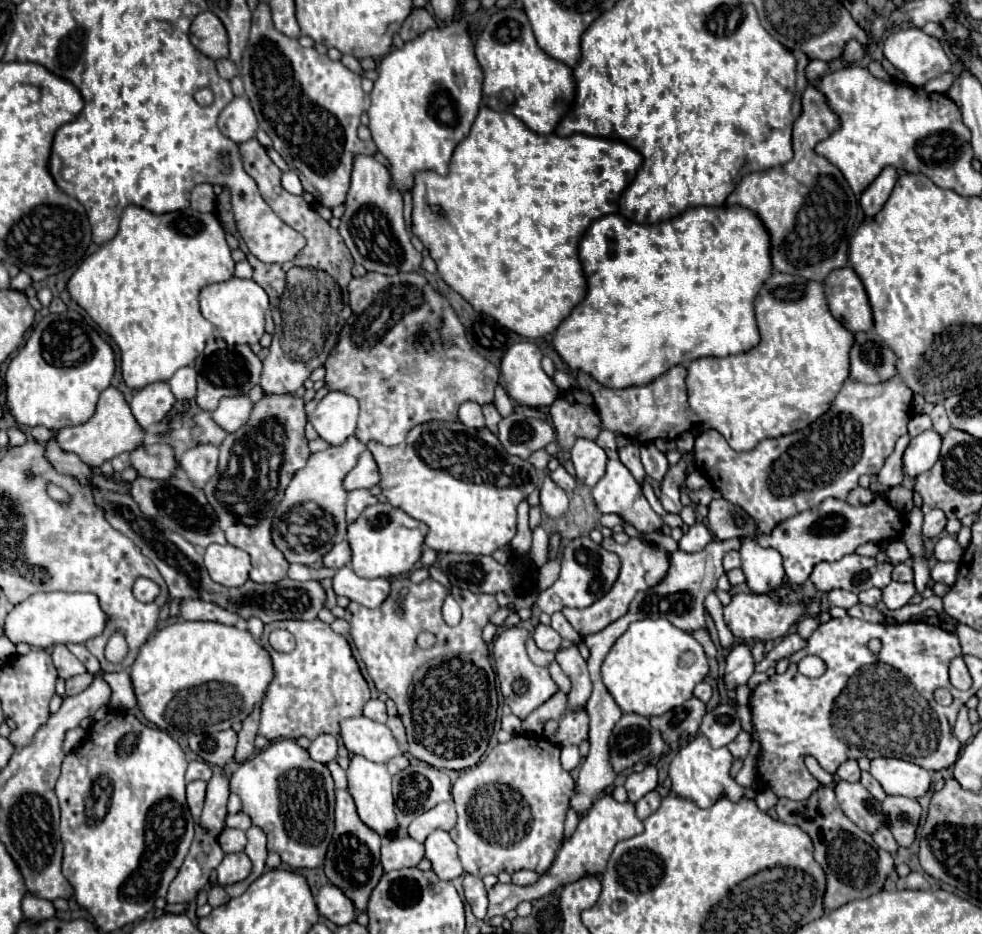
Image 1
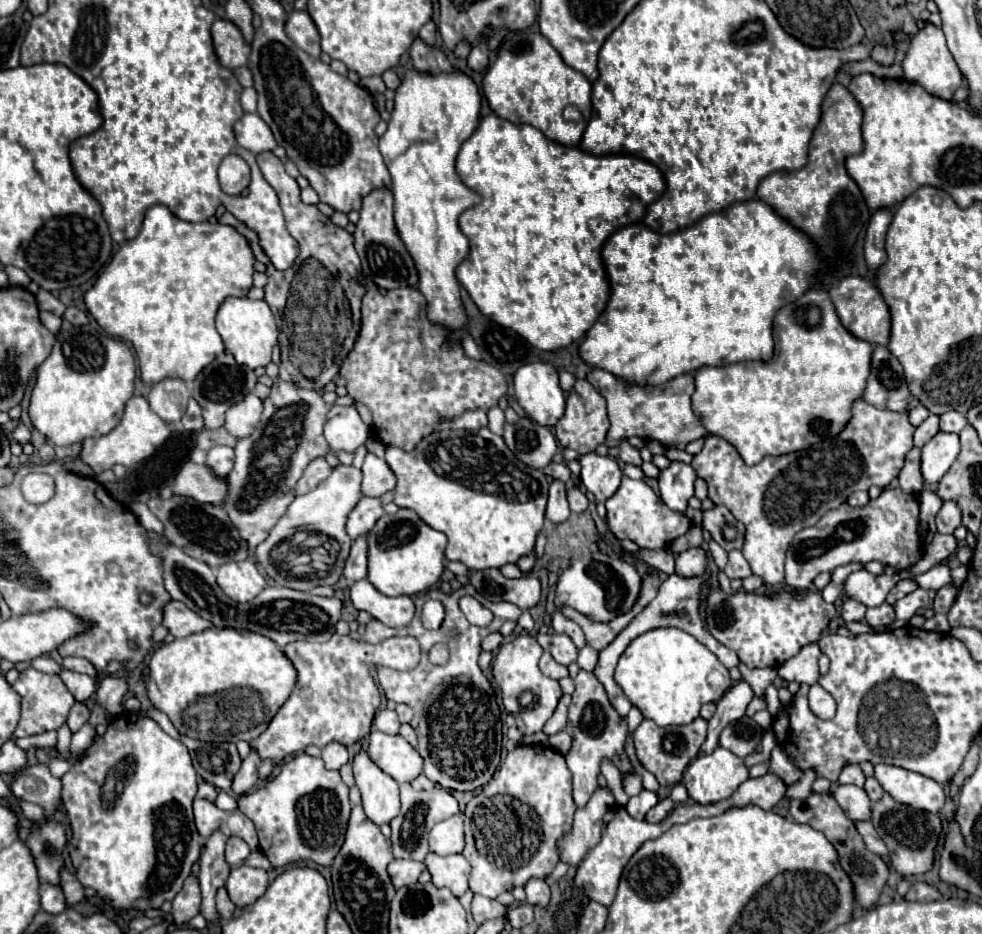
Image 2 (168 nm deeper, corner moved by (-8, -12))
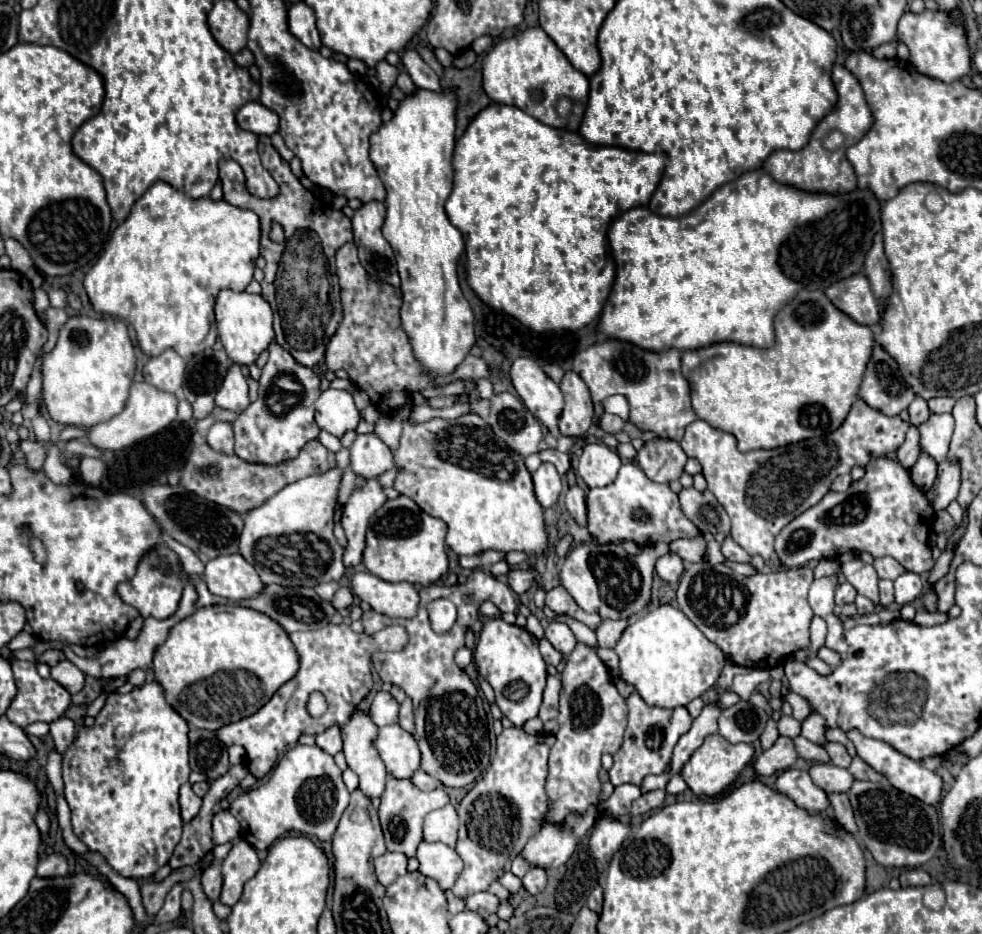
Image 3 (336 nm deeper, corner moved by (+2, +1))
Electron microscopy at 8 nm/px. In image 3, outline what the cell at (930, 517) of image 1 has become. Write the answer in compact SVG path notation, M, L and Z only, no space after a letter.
M941 462L939 470L937 470L935 486L927 492L927 498L929 498L935 512L945 510L957 498L959 484L961 484L961 474L959 474L957 464Z

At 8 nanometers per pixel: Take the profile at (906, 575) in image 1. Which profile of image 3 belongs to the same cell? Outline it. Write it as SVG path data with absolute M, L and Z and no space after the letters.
M879 580L879 592L881 592L883 606L893 604L893 582L891 580Z

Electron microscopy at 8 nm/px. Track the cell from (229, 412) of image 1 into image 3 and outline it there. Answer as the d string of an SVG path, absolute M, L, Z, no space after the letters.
M233 364L229 368L229 374L225 376L225 382L215 396L215 404L219 408L227 408L237 414L243 412L251 404L249 394L247 394L247 378L243 376L243 372L237 364Z

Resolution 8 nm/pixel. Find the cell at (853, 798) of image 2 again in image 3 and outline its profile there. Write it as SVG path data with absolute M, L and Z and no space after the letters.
M815 764L811 770L809 770L813 782L825 790L827 794L843 794L843 792L849 792L851 784L853 784L853 776L849 770L845 768L837 768L833 764Z

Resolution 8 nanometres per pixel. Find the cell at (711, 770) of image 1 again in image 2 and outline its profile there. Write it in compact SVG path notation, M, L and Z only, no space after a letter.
M717 747L711 755L699 755L683 773L683 785L689 797L701 805L731 797L737 787L749 779L749 769L741 757Z

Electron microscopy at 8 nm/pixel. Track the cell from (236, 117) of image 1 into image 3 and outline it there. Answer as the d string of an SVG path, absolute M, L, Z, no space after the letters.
M255 100L243 104L239 112L235 114L235 120L243 130L253 132L253 134L265 134L265 136L275 134L277 124L279 124L277 114Z

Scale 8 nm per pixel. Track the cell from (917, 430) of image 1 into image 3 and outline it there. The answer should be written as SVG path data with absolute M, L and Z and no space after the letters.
M919 396L909 404L907 410L909 410L909 422L911 422L913 426L923 424L923 422L931 416L931 412L929 412L929 408L927 408L927 402L921 400Z

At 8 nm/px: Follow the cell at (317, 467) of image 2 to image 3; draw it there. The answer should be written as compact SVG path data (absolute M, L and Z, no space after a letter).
M309 440L297 458L277 464L277 466L263 466L263 464L249 464L241 460L239 456L225 456L219 452L213 452L207 444L201 448L193 448L183 470L181 470L181 486L189 492L195 492L197 496L217 502L221 506L233 508L235 512L247 512L257 506L261 506L269 496L277 494L287 484L301 480L305 476L327 472L335 466L335 454L329 452L325 446L321 446L319 440Z

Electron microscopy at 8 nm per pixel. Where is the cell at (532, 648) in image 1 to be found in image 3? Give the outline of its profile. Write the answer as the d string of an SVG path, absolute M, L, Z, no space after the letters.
M545 638L543 640L539 640L539 650L541 650L541 656L543 656L543 660L547 662L547 664L553 664L553 666L557 666L559 662L561 662L561 658L563 658L563 654L561 652L557 652Z

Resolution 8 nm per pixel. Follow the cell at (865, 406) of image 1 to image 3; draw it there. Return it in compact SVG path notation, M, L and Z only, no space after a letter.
M859 398L851 406L845 422L823 438L809 438L773 450L753 450L743 454L737 450L733 434L717 430L705 420L695 420L689 424L679 444L689 458L701 462L707 488L731 518L731 538L749 556L763 556L769 560L775 552L773 540L783 526L815 506L829 492L831 482L841 474L849 474L855 464L865 468L873 458L883 458L889 452L895 452L903 444L907 428L909 424L899 416L885 416L881 410L867 406L865 400Z

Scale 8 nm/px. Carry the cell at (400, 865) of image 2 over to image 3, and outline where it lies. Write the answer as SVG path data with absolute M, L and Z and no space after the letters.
M385 852L375 858L375 872L383 886L389 886L397 876L407 874L407 856L401 852Z

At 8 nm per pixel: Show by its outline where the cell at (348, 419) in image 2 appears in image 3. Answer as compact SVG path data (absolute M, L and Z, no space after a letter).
M325 390L315 402L315 422L321 430L341 438L359 424L359 410L347 390Z

